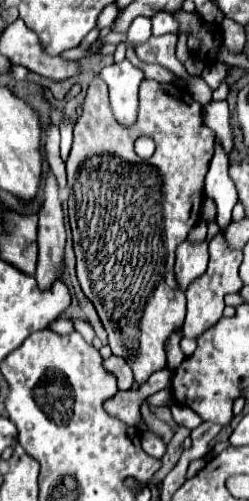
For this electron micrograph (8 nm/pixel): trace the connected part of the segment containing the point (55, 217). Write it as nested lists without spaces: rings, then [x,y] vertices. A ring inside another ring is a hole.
[[[52,170],[46,174],[44,184],[44,202],[38,212],[38,268],[36,280],[40,288],[50,288],[56,278],[60,278],[58,268],[62,266],[66,230],[64,230],[64,216],[62,206],[58,200],[58,184]]]

